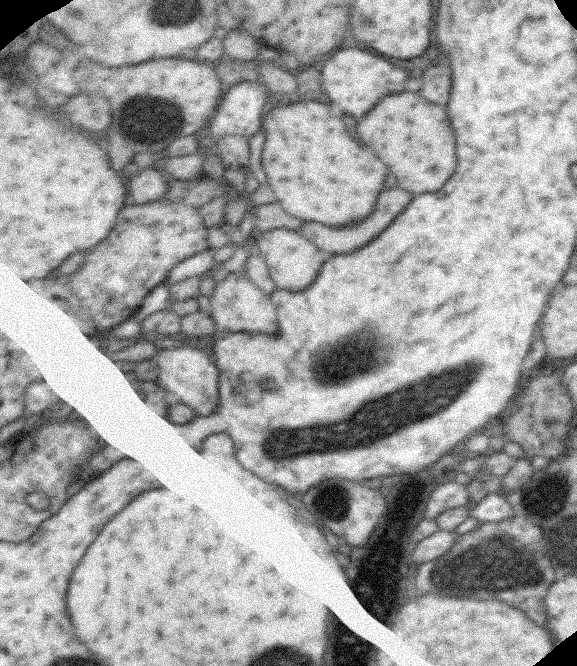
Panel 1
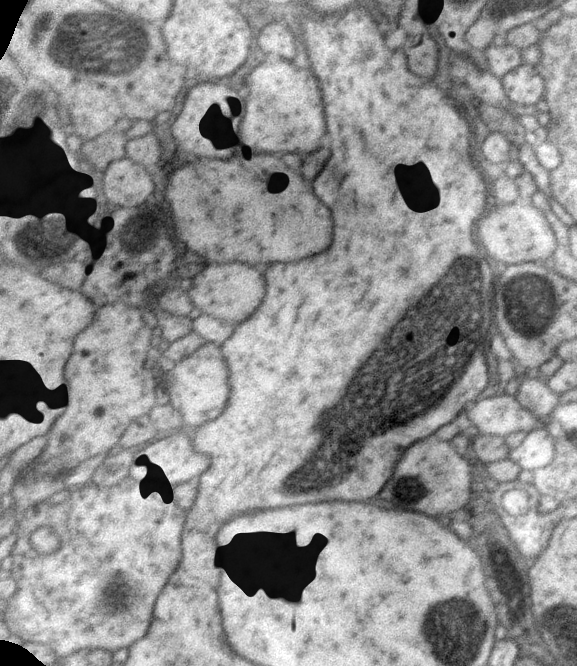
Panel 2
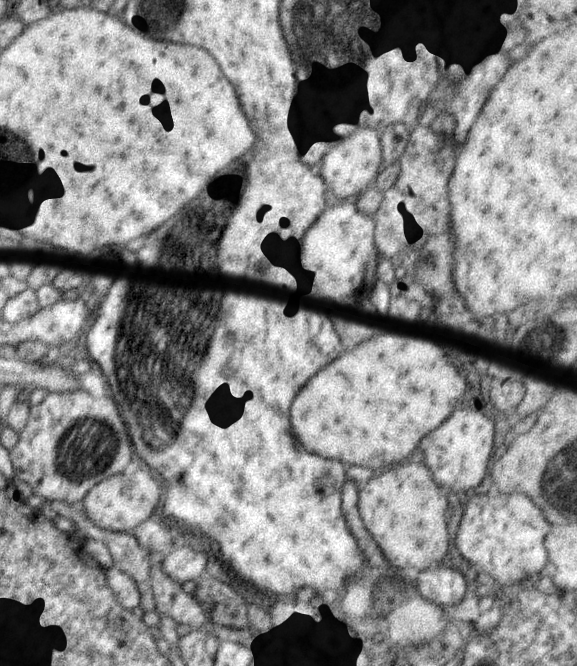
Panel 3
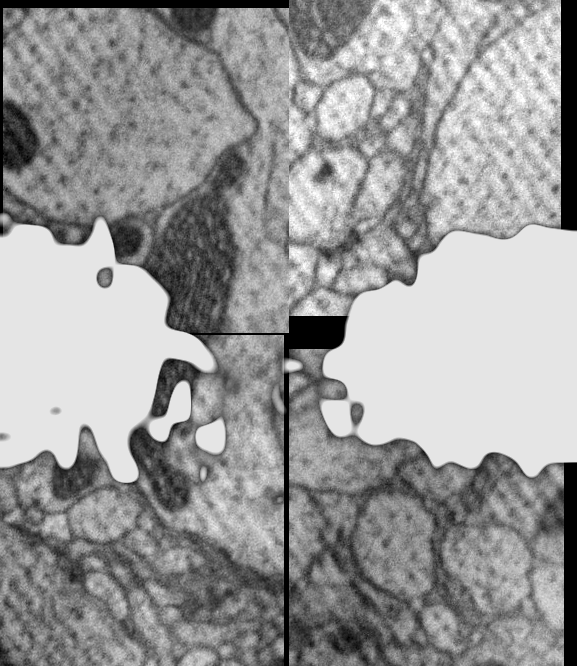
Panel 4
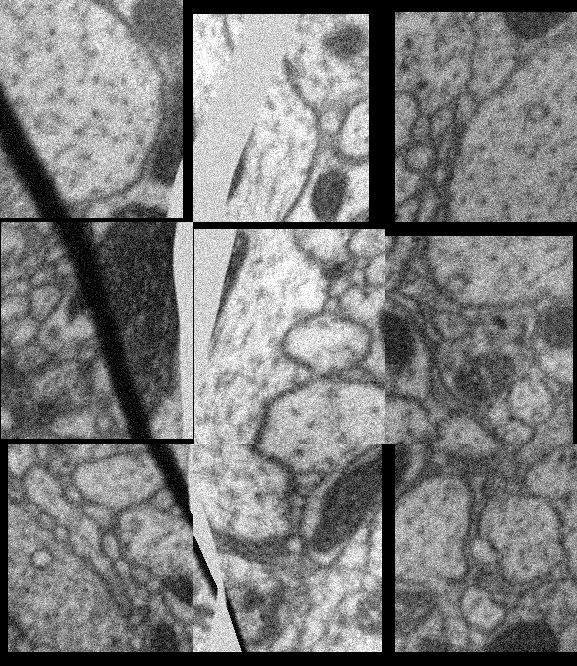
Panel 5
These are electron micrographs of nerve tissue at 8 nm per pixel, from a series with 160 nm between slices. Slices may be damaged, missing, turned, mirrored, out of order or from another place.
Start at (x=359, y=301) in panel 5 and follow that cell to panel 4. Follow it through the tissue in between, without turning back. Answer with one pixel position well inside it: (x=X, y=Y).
(x=368, y=282)

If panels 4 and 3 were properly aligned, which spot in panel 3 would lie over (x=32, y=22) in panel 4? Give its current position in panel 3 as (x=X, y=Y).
(x=25, y=37)

